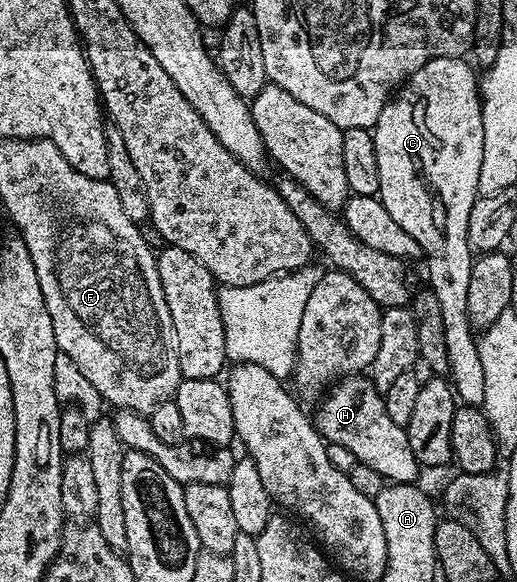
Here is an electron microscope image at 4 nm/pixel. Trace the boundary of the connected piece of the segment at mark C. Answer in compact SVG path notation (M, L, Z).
M451 55L426 61L389 99L378 113L378 121L372 131L374 149L378 153L379 201L418 241L423 262L428 262L427 286L438 297L442 309L442 326L446 333L447 378L459 402L466 407L480 407L486 397L486 373L482 369L482 357L474 328L466 313L466 296L470 293L470 269L474 252L468 244L470 209L474 209L478 189L478 173L482 170L482 109L480 85L473 64L467 58Z

